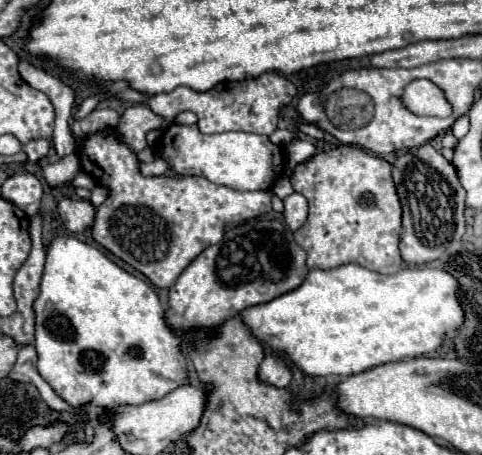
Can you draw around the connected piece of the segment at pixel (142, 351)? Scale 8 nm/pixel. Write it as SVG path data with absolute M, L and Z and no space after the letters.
M57 237L51 241L49 249L47 249L47 261L45 261L45 271L43 271L43 279L41 279L41 291L39 297L35 301L35 338L34 346L39 355L37 361L37 369L39 375L53 387L53 391L67 401L71 407L81 407L81 405L95 405L101 409L111 409L115 405L141 405L145 401L153 401L153 399L161 399L167 393L171 393L173 389L177 389L179 385L187 385L189 383L189 369L187 369L187 357L183 355L181 349L181 339L177 337L177 333L167 325L165 319L165 309L159 303L157 293L141 279L137 279L135 275L123 271L121 267L117 267L111 259L107 259L97 247L91 247L75 237Z

